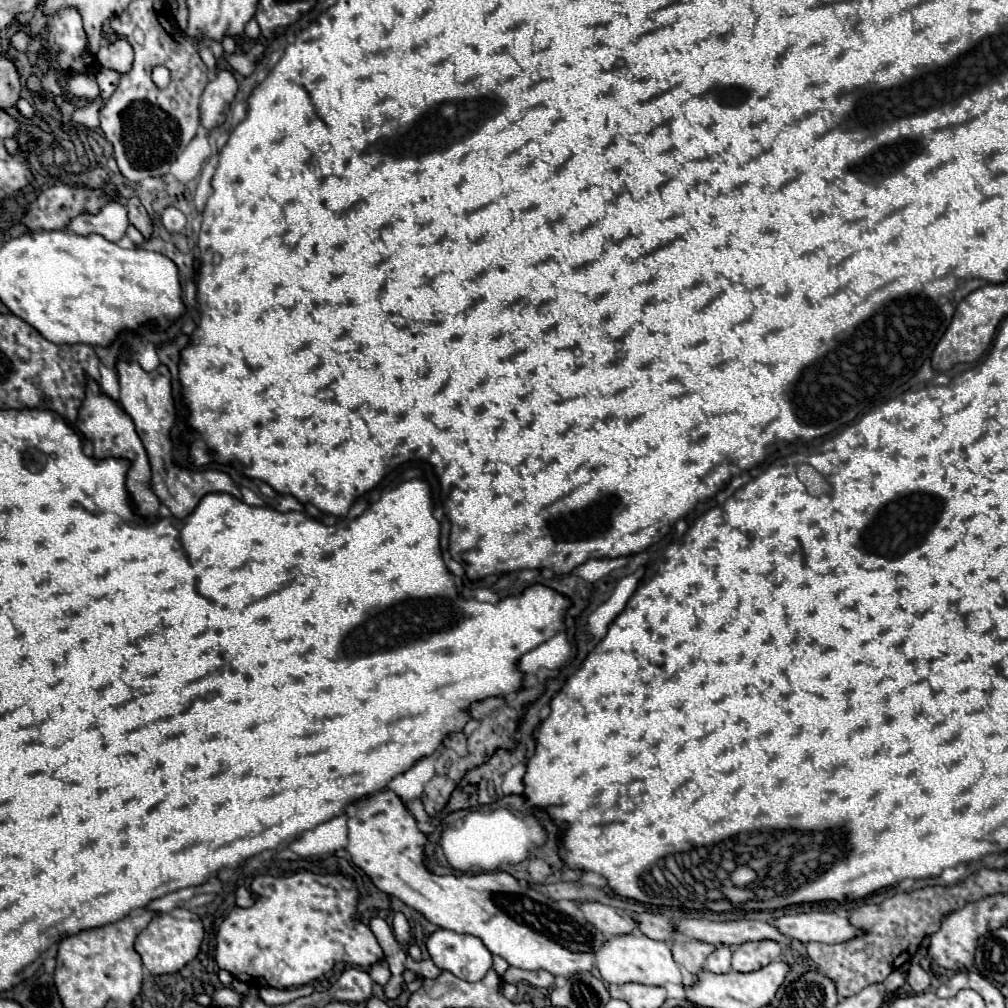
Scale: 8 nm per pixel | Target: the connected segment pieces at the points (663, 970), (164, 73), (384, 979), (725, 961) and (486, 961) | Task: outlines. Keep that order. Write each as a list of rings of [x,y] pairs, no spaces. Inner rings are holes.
[[[640,931],[628,935],[616,935],[606,939],[602,947],[594,953],[594,963],[608,983],[642,983],[642,985],[664,985],[664,983],[682,983],[682,973],[676,961],[672,961],[672,953],[668,943],[654,941]]]
[[[156,65],[152,69],[152,81],[154,81],[154,85],[158,89],[164,89],[170,83],[170,71],[166,67],[162,67],[162,65]]]
[[[384,959],[378,961],[378,963],[374,963],[372,969],[370,969],[370,977],[372,977],[376,983],[386,985],[386,983],[390,981],[390,977],[392,977],[392,973],[390,973],[390,969],[388,969],[388,963],[386,963]]]
[[[716,947],[706,959],[706,969],[714,973],[728,973],[732,969],[730,957],[732,957],[732,951],[728,947]]]
[[[438,929],[428,937],[426,949],[438,969],[450,971],[464,981],[480,981],[492,969],[492,953],[474,935]]]

